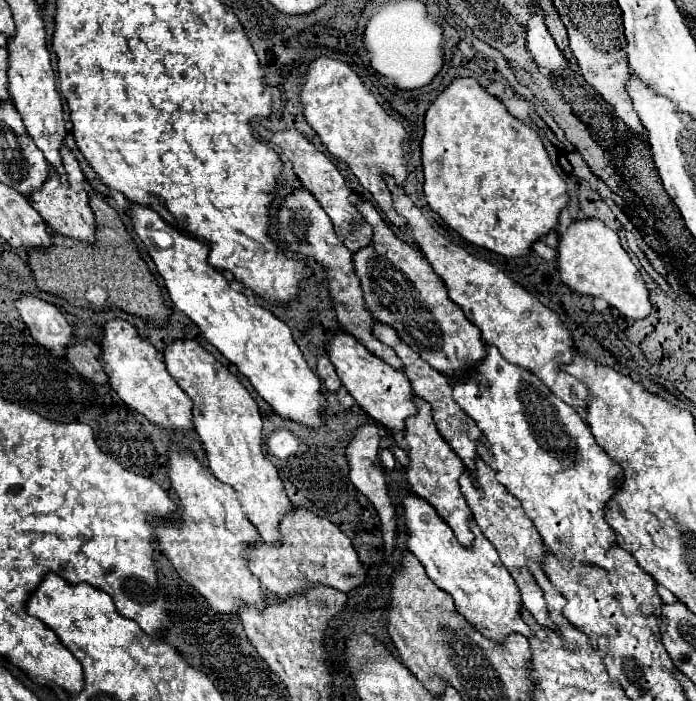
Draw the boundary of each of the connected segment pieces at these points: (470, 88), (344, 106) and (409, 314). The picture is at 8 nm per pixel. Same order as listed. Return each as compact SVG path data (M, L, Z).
M457 78L429 106L425 114L423 150L423 192L433 212L437 212L449 228L459 232L467 242L487 248L505 258L527 256L531 246L557 230L559 214L569 204L567 184L553 170L549 154L537 136L521 120L513 118L499 98L489 96L475 78Z
M325 56L317 58L313 66L309 66L309 74L305 76L305 84L301 90L301 102L305 106L305 118L309 126L321 138L329 154L337 160L343 160L351 168L361 186L371 192L373 200L393 226L405 228L405 218L393 210L391 192L383 182L385 174L393 176L399 188L403 188L407 180L407 162L401 146L405 128L401 126L401 122L391 118L377 104L375 96L365 88L361 78L345 62Z
M359 198L357 208L373 226L373 244L353 254L365 304L373 312L375 320L391 326L397 336L437 372L447 378L461 378L469 368L475 368L477 362L487 356L487 348L481 342L477 326L461 314L457 304L449 302L445 284L433 272L431 264L419 254L417 248L401 242L393 234L371 202Z

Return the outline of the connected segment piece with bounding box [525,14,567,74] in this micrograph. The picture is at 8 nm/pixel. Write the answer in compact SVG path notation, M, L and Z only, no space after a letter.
M533 14L527 20L525 34L527 34L527 52L531 54L535 64L545 68L549 74L563 74L563 68L567 66L567 60L559 52L551 34L545 30L541 14Z

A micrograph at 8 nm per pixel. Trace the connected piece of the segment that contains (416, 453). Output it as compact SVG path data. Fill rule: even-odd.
M415 398L415 402L419 408L419 414L413 418L407 418L407 434L403 436L403 440L409 446L409 458L411 458L411 464L407 468L407 482L411 484L411 490L419 498L427 500L435 508L435 512L451 526L457 540L463 546L471 546L471 542L473 542L473 532L469 530L471 510L461 494L459 482L457 482L459 476L465 472L465 466L457 458L457 454L453 454L453 450L449 450L449 444L443 442L441 434L437 432L437 426L431 416L431 406L417 398Z

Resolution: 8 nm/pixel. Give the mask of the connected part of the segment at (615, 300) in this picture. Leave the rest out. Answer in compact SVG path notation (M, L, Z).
M577 220L569 226L569 230L561 236L557 246L559 258L557 268L561 272L563 282L579 292L593 298L607 300L609 306L619 310L625 318L645 318L651 314L649 290L639 268L631 262L629 254L623 250L619 236L609 230L601 220Z

